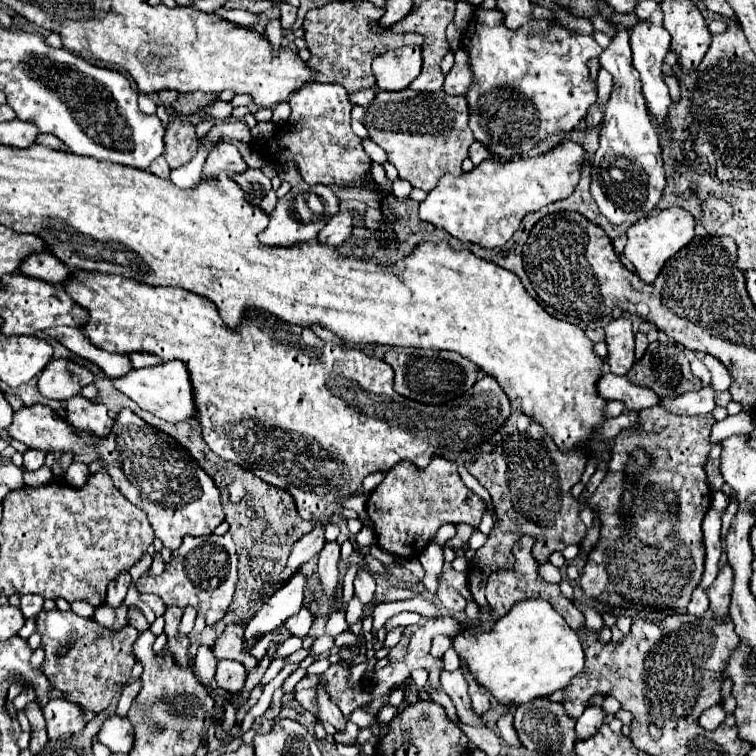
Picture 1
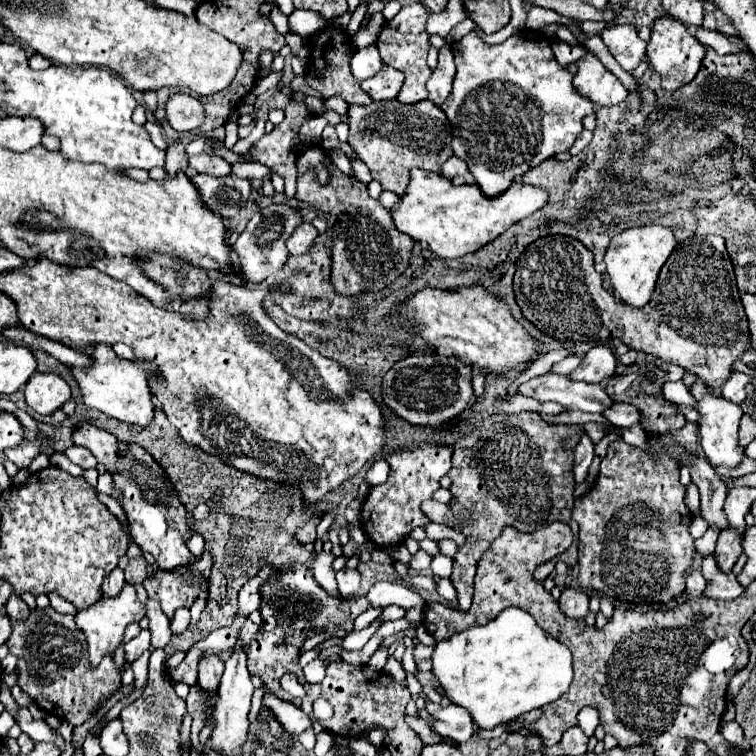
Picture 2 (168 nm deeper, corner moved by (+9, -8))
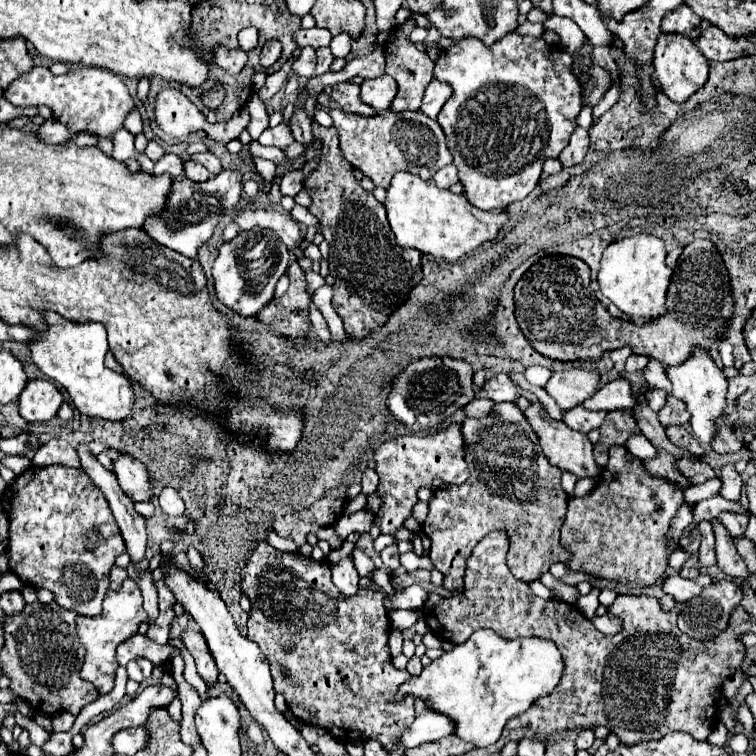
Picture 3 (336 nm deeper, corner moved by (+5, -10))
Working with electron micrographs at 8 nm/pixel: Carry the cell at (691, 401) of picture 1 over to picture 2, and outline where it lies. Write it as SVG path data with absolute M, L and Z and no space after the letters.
M614 404L612 408L608 408L608 410L604 412L604 416L606 416L608 422L614 424L616 428L640 424L640 412L638 412L638 408L632 406L632 404Z

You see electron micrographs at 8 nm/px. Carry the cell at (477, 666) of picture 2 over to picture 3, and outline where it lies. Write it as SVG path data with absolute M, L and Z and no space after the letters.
M480 630L464 644L454 646L452 652L444 652L438 660L432 660L422 674L404 682L394 700L400 702L412 696L424 704L428 702L432 712L440 712L454 722L454 734L458 738L484 748L500 738L510 718L522 714L540 696L548 696L556 688L562 666L562 656L550 640L504 640L492 630Z

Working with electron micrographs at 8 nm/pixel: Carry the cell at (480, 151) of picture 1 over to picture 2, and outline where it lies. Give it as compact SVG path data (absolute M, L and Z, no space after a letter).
M452 156L452 158L448 158L446 162L444 162L444 166L442 166L442 176L444 178L454 178L454 176L464 176L466 178L466 182L470 182L470 170L468 170L468 164L462 160L462 158L458 158L458 156Z

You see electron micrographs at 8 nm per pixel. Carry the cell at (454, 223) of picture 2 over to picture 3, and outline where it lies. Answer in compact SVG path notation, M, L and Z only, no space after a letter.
M396 172L392 176L392 182L386 190L384 208L398 246L416 248L422 254L430 254L446 262L456 262L470 250L494 240L496 232L508 220L508 214L504 210L480 212L468 204L464 194L440 190L436 184L432 184L432 180L424 182L410 172Z

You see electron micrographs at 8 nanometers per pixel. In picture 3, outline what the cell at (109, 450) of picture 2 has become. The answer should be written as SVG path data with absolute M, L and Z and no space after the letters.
M120 454L120 458L114 460L114 472L118 476L120 488L132 502L152 500L154 490L150 484L150 476L144 470L144 464L140 464L140 460Z

